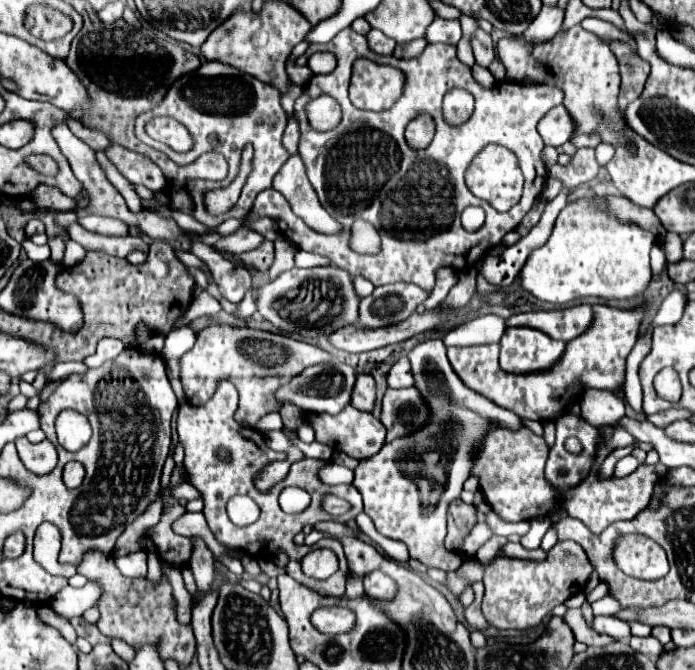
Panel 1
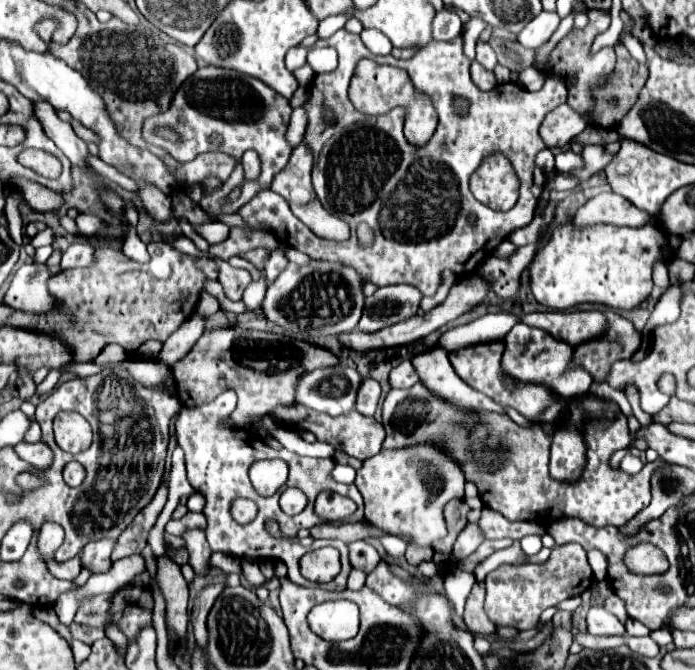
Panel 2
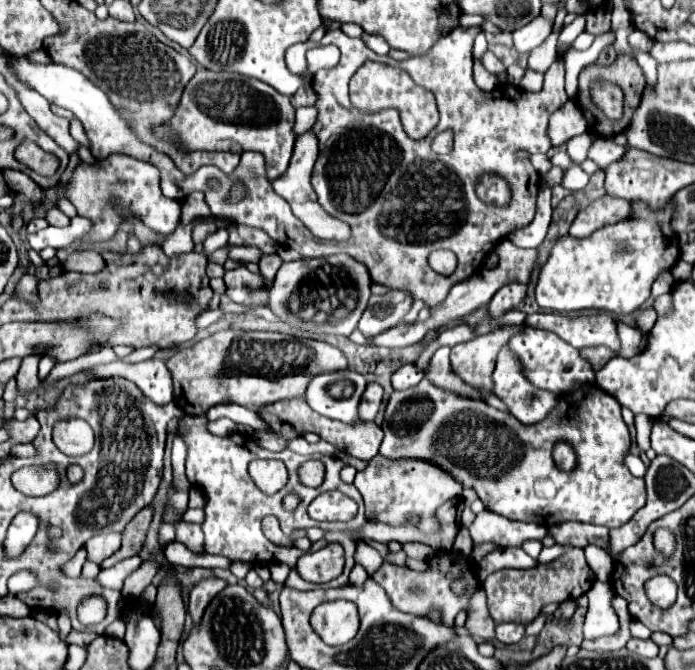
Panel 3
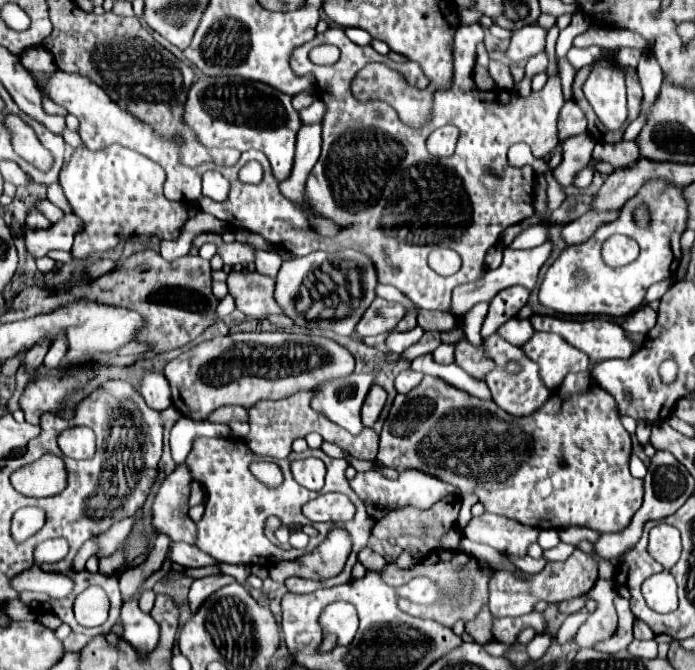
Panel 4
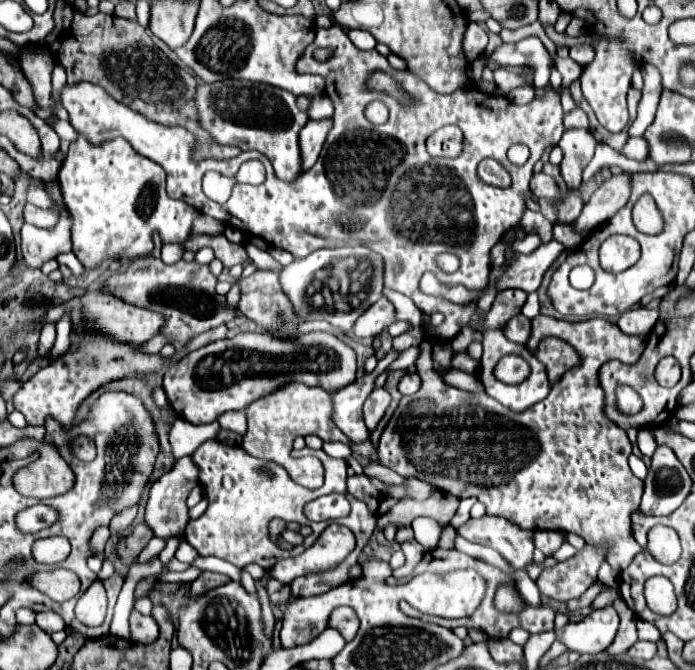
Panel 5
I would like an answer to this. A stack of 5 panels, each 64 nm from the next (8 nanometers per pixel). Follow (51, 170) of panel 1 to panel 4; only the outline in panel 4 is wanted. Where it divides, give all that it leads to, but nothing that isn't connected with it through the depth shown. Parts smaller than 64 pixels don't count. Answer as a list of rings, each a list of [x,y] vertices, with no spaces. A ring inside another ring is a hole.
[[[8,116],[6,122],[8,122],[8,128],[12,130],[12,144],[14,144],[16,154],[20,158],[24,158],[28,164],[36,166],[38,170],[52,168],[52,164],[54,164],[52,154],[40,144],[36,134],[30,132],[31,127],[26,122],[22,122],[18,116]]]

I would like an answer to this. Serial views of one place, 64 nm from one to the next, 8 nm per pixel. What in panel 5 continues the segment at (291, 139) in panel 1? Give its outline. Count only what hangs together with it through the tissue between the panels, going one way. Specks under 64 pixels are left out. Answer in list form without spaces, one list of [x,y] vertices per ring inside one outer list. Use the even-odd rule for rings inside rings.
[[[316,96],[310,104],[310,108],[306,110],[308,112],[308,118],[310,120],[324,120],[324,118],[330,118],[334,108],[332,108],[332,102],[326,98],[326,96]]]

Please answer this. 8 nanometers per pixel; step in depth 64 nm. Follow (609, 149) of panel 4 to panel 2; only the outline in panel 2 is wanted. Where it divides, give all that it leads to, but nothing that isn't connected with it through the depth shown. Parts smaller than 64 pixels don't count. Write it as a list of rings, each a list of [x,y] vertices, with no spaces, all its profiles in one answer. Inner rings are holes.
[[[584,146],[582,152],[580,152],[582,160],[584,160],[584,168],[578,168],[578,170],[572,170],[570,174],[574,174],[580,182],[588,180],[592,174],[600,172],[606,168],[606,164],[612,160],[612,156],[608,156],[604,152],[602,146]]]

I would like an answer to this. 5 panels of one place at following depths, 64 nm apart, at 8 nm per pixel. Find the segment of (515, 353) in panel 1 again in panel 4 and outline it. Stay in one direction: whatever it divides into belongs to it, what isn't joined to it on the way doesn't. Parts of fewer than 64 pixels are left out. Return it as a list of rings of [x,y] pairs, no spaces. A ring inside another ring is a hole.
[[[534,332],[522,350],[532,362],[538,364],[540,378],[551,391],[562,384],[566,374],[588,370],[588,356],[550,332]]]

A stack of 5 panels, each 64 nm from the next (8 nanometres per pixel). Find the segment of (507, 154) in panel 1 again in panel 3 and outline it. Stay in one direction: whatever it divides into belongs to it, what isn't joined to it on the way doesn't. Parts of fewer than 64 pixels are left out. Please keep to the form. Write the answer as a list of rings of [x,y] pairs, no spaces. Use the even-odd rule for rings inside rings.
[[[484,172],[476,182],[476,196],[486,204],[494,204],[494,206],[506,206],[508,200],[512,198],[508,182],[490,172]]]

